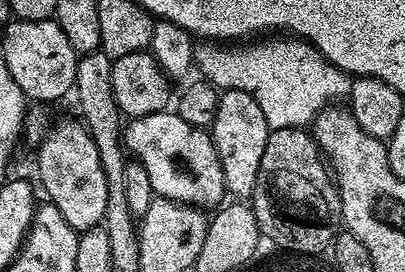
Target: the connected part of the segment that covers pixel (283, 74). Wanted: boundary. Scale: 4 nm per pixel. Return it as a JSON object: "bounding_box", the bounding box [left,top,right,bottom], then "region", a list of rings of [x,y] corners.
{"bounding_box":[194,37,352,130],"region":[[[262,37],[257,41],[238,41],[233,45],[222,41],[202,41],[194,48],[194,65],[201,78],[222,91],[240,89],[248,93],[248,97],[260,105],[264,121],[268,121],[270,128],[276,130],[285,127],[305,128],[325,107],[331,106],[332,101],[345,100],[352,82],[351,76],[329,63],[312,44],[297,37]]]}

